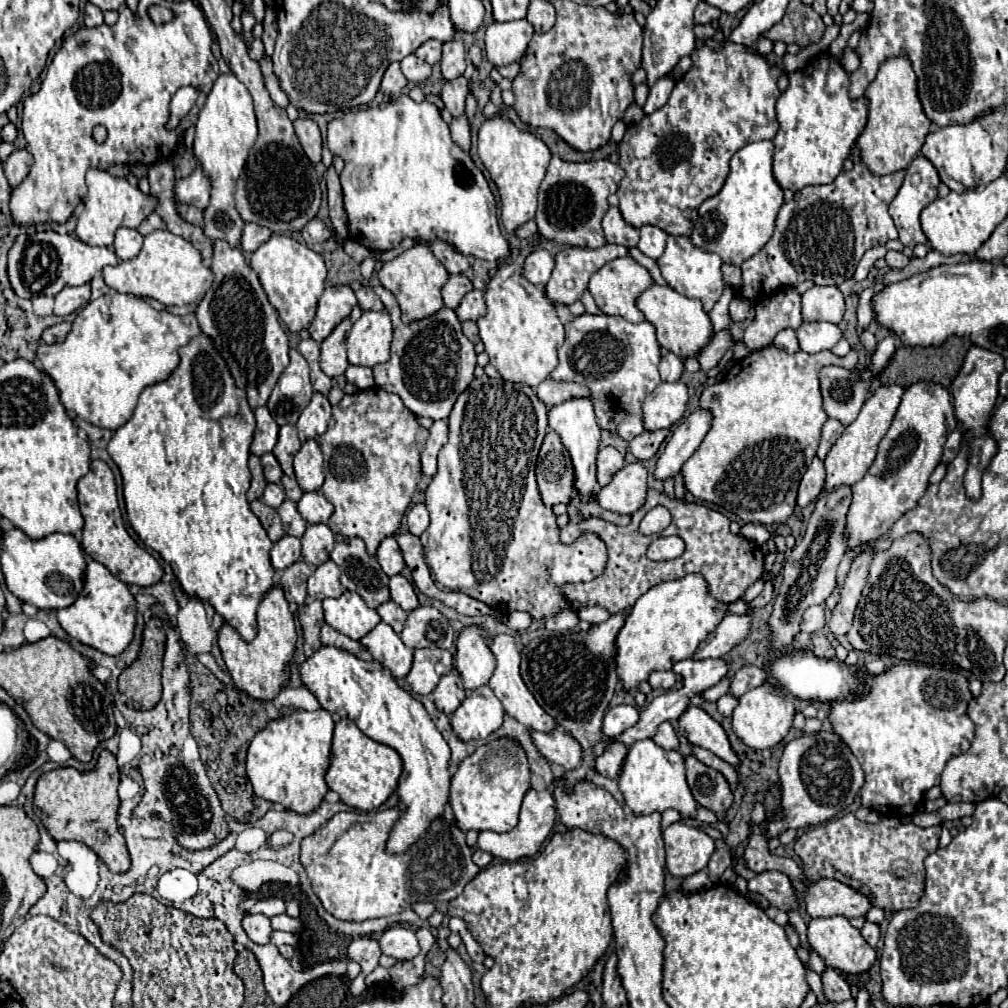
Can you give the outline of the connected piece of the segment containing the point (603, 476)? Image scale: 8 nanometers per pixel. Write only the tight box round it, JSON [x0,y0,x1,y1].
[597,447,625,487]

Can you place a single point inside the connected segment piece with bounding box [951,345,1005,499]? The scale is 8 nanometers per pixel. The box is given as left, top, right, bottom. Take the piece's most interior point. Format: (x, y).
(975, 390)

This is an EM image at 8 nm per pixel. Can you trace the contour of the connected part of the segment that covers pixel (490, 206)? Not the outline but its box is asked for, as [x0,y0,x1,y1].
[327,95,509,261]

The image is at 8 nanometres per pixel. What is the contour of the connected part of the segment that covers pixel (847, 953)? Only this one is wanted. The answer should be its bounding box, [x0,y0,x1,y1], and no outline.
[807,917,877,975]

